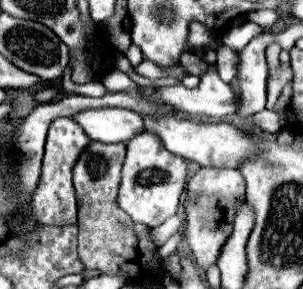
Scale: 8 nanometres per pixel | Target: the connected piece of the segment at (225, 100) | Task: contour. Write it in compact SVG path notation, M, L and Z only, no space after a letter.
M209 66L207 74L201 76L201 84L193 90L175 84L171 88L161 88L155 94L151 90L141 92L155 102L173 106L189 118L223 118L237 114L239 110L239 94L219 78L215 66Z

